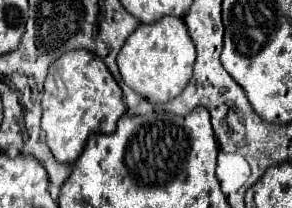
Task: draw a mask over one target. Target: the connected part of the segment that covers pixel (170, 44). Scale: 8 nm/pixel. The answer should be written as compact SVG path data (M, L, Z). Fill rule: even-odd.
M164 16L154 24L140 24L124 42L118 56L122 80L142 98L152 104L162 104L176 98L192 78L196 50L182 18Z

